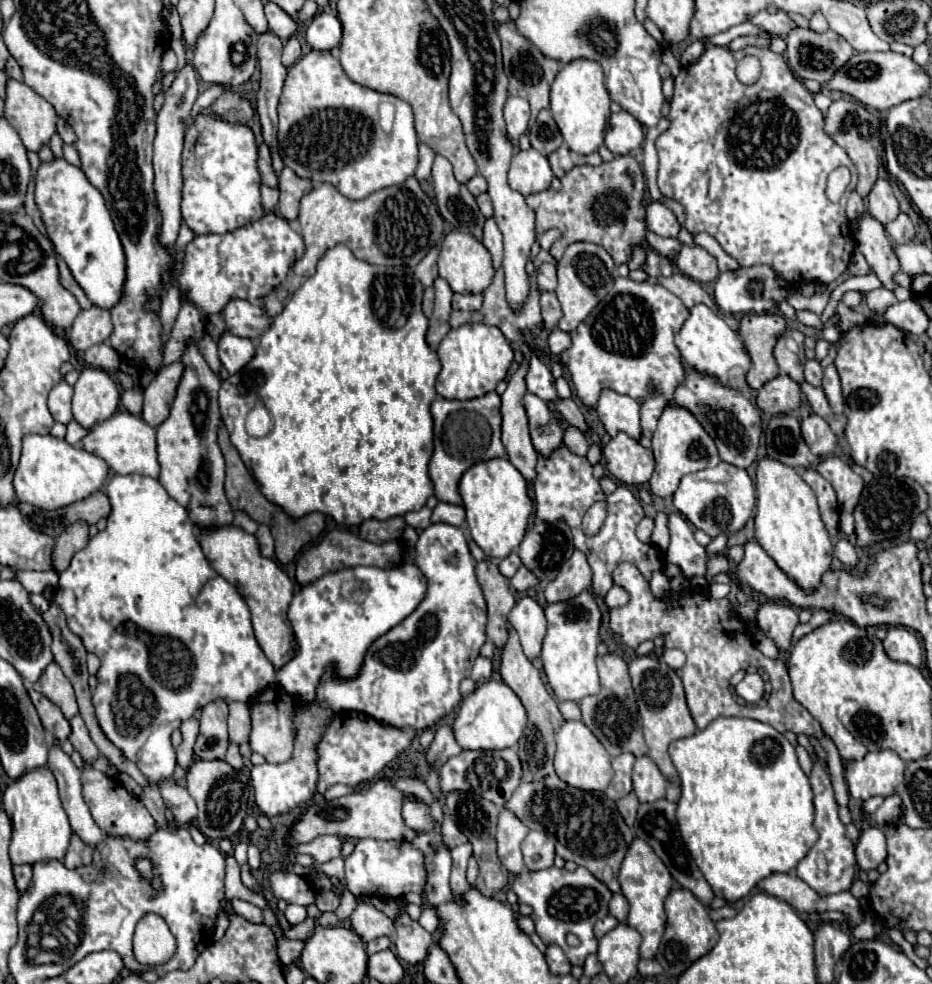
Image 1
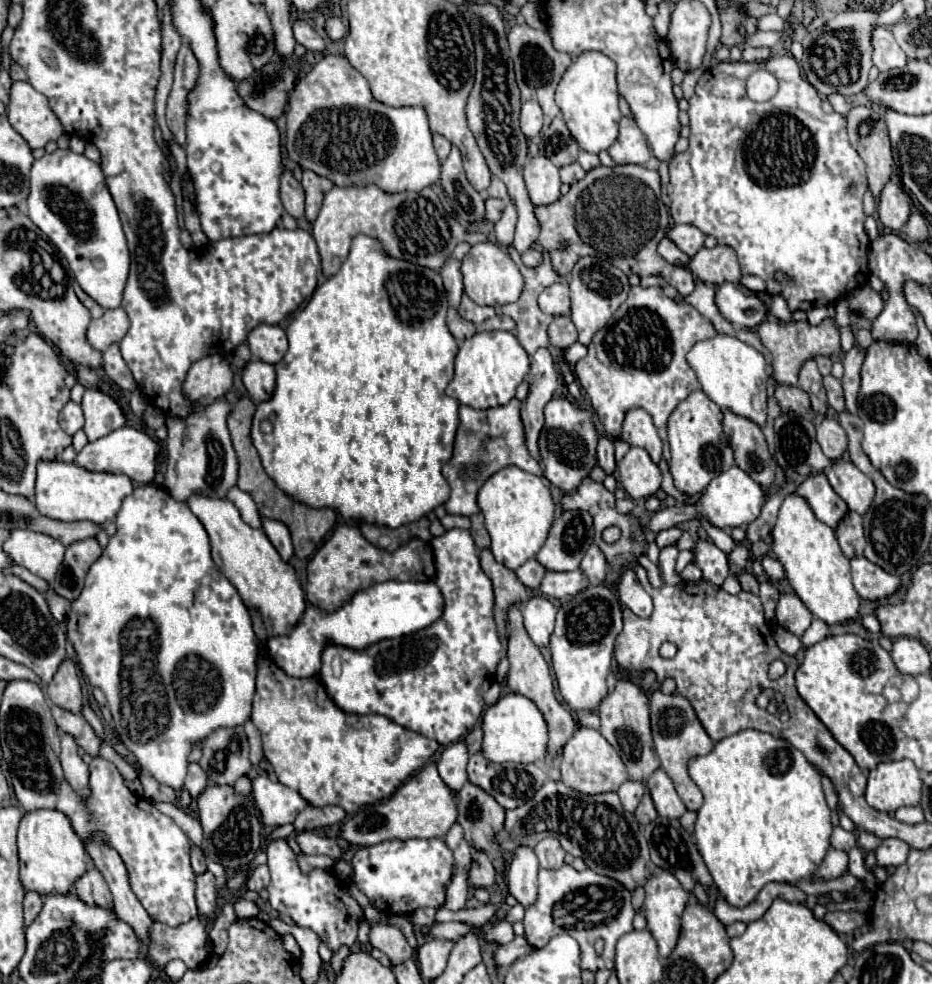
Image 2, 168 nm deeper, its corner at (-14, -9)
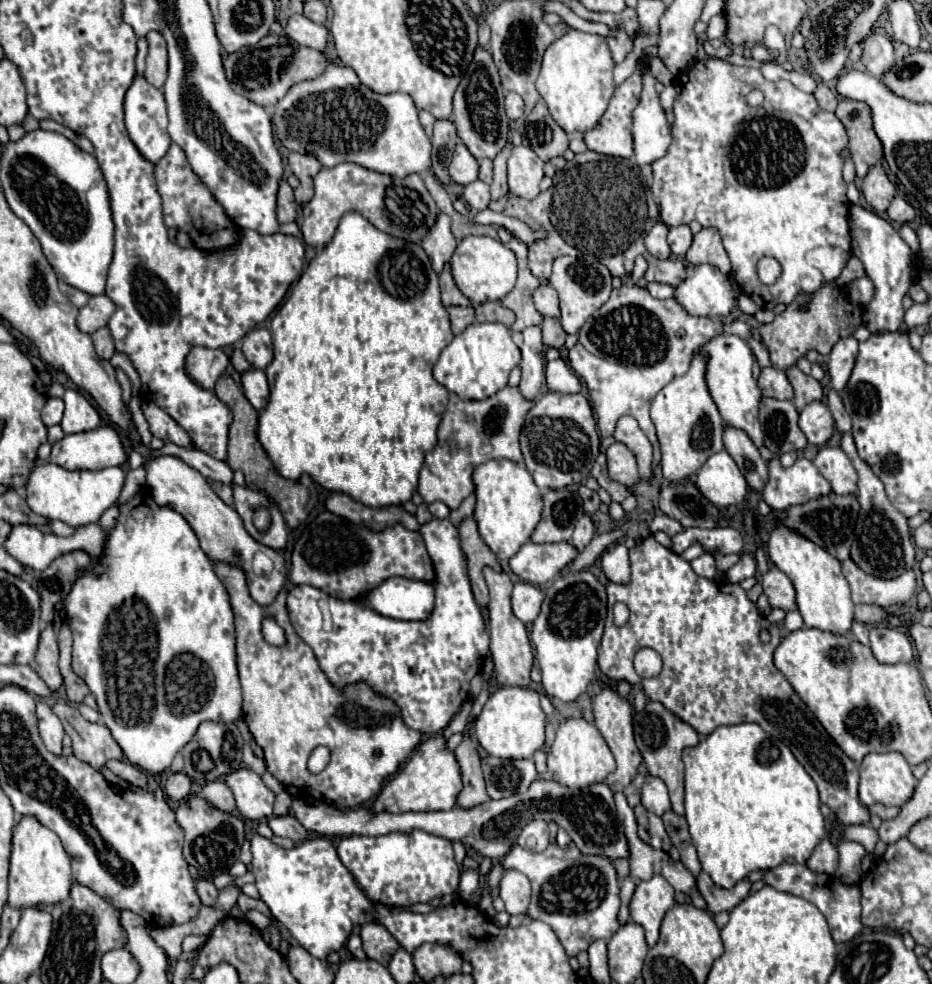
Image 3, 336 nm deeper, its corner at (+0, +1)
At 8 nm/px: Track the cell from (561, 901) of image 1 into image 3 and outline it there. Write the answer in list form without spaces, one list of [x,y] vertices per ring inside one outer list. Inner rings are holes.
[[[516,844],[506,854],[502,864],[504,868],[516,868],[528,876],[532,884],[532,902],[526,916],[530,920],[540,920],[552,926],[568,956],[578,956],[578,952],[588,950],[594,940],[610,940],[612,934],[620,928],[620,884],[610,860],[584,854],[570,858],[570,852],[564,852],[558,846],[548,846],[538,854],[528,852]]]

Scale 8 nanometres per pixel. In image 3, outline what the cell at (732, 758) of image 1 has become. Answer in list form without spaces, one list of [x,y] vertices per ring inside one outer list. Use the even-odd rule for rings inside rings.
[[[744,722],[744,724],[736,724],[736,726],[720,726],[712,734],[708,734],[698,746],[684,748],[682,760],[684,760],[684,766],[686,766],[686,820],[688,820],[688,826],[690,826],[692,844],[698,852],[702,870],[712,878],[712,882],[718,888],[732,888],[738,880],[746,878],[752,870],[772,870],[772,868],[776,868],[784,862],[804,864],[810,858],[814,846],[824,838],[826,826],[824,826],[824,816],[820,812],[820,800],[818,800],[818,790],[816,790],[814,780],[802,768],[802,764],[794,758],[790,748],[786,744],[782,744],[778,738],[772,738],[770,734],[766,734],[758,724]]]

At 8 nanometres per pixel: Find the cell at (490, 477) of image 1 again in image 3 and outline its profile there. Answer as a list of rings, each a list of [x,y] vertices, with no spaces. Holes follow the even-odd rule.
[[[488,460],[486,464],[480,464],[474,470],[472,480],[476,486],[474,520],[478,522],[480,538],[506,568],[506,562],[520,550],[522,544],[530,540],[530,534],[540,522],[540,514],[542,514],[540,490],[534,484],[532,474],[524,466],[512,460]]]

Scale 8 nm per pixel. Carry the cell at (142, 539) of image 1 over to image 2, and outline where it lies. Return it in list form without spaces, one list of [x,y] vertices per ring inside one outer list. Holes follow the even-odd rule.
[[[136,486],[130,496],[124,498],[122,508],[116,516],[116,534],[110,538],[108,546],[104,548],[102,556],[90,566],[86,574],[86,586],[78,600],[72,602],[72,612],[68,616],[68,640],[72,642],[78,664],[82,668],[82,674],[86,676],[90,686],[98,686],[108,700],[108,708],[112,712],[114,730],[120,738],[120,742],[136,756],[138,764],[144,772],[154,776],[158,782],[180,790],[184,786],[186,770],[188,770],[188,754],[192,746],[200,740],[206,740],[206,736],[222,726],[240,726],[244,724],[252,714],[252,698],[254,698],[254,680],[256,680],[256,658],[258,658],[258,640],[252,630],[252,620],[248,614],[248,608],[240,600],[236,588],[228,582],[228,578],[214,568],[212,556],[210,556],[210,540],[202,526],[202,522],[190,512],[190,508],[184,502],[178,502],[170,498],[170,494],[156,486]]]

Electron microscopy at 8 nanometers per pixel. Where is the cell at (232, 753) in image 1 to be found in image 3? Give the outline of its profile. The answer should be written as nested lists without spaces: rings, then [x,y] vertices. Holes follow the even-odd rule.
[[[214,780],[214,782],[208,782],[202,792],[200,792],[208,802],[216,804],[220,810],[226,810],[226,812],[234,812],[236,806],[234,806],[234,794],[232,790],[228,788],[228,784],[224,780]]]

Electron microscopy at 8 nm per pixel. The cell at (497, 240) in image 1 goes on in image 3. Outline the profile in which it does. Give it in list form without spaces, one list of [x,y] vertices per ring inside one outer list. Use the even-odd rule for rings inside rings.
[[[510,144],[494,158],[494,180],[490,184],[492,200],[500,200],[508,194],[508,178],[506,178],[506,160],[510,156]]]

